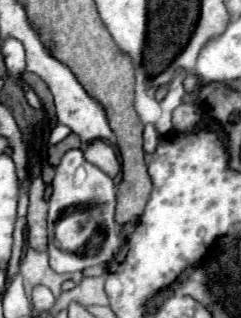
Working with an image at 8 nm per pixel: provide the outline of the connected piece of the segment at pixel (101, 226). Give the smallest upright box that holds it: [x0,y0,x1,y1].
[48,150,122,272]

